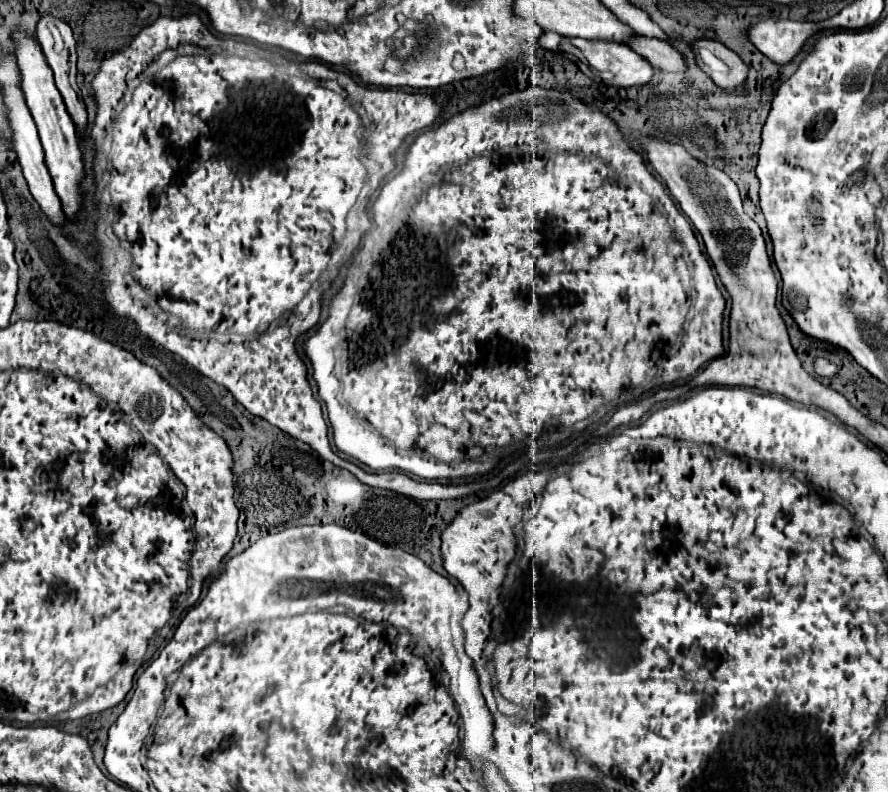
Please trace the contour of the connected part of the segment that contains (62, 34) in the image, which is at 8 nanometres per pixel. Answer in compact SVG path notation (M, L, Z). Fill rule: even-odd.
M44 15L40 21L38 21L38 41L42 45L42 51L46 55L46 61L48 65L52 67L54 71L54 79L56 79L56 87L64 99L64 105L66 105L66 111L70 113L76 129L78 129L78 135L84 137L86 129L88 129L88 115L86 115L86 105L82 101L82 93L76 85L76 43L74 43L74 37L72 37L72 29L68 25L64 25L60 19L52 17L52 15Z

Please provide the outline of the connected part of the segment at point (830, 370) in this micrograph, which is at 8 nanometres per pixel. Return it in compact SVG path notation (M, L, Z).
M816 359L814 371L816 371L816 375L820 375L820 377L834 377L836 371L838 371L838 367L836 367L834 363L830 363L828 359Z

